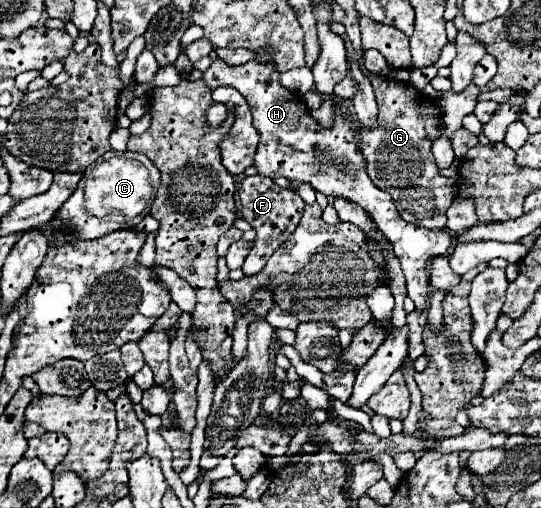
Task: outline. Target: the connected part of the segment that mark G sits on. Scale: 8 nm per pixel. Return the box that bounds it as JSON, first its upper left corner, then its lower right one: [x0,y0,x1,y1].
[356,73,458,231]

